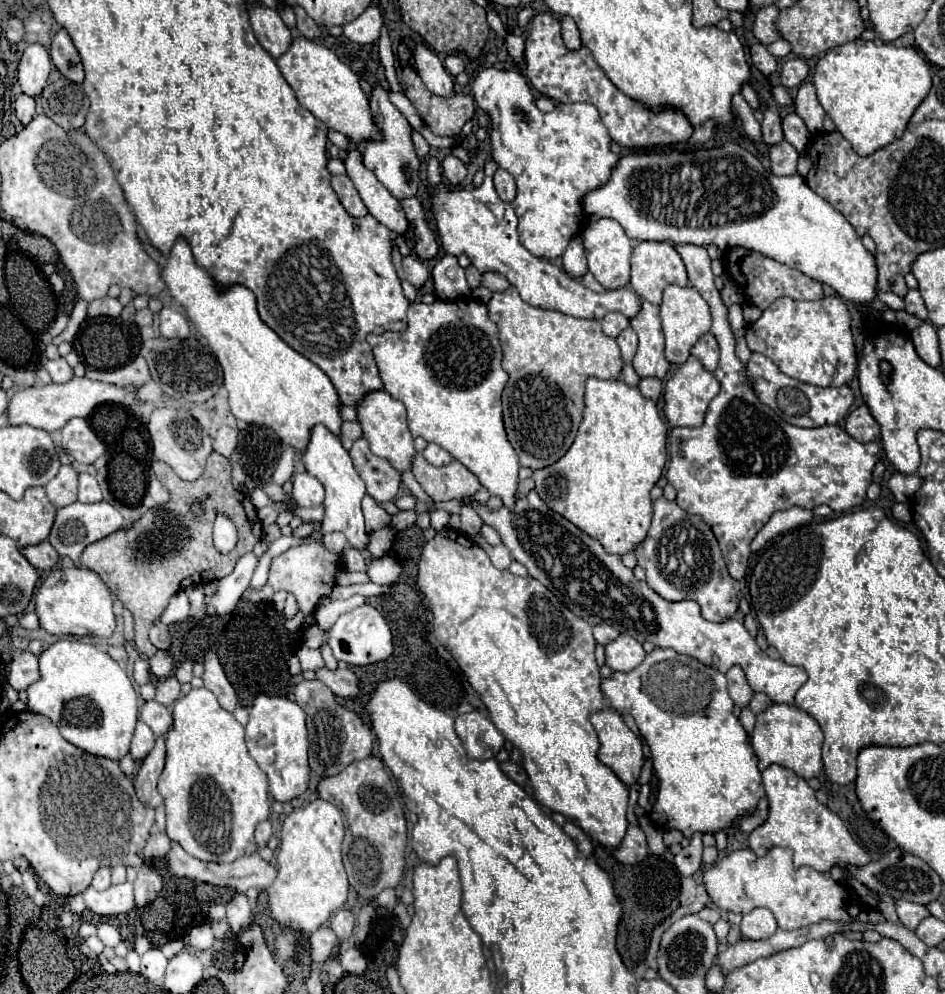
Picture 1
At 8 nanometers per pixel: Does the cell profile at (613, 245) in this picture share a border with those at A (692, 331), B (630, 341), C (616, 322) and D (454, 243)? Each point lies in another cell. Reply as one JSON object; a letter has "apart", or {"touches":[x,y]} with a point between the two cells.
{"A":"apart","B":"apart","C":"apart","D":{"touches":[616,288]}}

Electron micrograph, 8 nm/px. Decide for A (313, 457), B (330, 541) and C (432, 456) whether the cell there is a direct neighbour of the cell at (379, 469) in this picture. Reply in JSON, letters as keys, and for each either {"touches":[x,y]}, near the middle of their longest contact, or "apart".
{"A":{"touches":[357,471]},"B":"apart","C":"apart"}

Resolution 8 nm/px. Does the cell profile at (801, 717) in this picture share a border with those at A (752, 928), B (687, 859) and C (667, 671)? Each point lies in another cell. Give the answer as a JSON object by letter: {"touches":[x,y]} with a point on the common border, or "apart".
{"A":"apart","B":"apart","C":{"touches":[755,753]}}

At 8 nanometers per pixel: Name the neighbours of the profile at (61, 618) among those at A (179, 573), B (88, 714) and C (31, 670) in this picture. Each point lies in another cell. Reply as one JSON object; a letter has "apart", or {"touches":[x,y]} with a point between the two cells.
{"A":{"touches":[97,574]},"B":{"touches":[68,634]},"C":"apart"}

